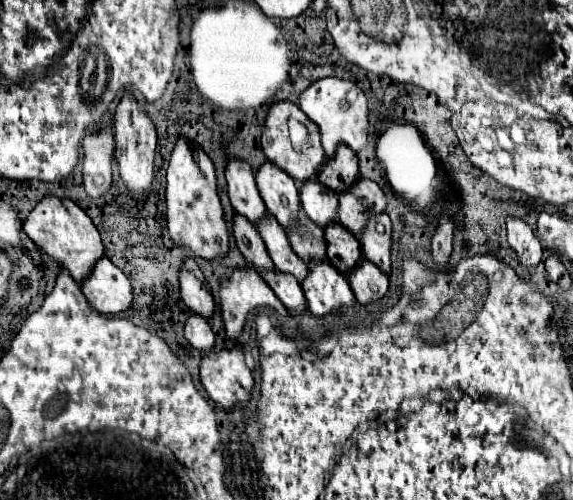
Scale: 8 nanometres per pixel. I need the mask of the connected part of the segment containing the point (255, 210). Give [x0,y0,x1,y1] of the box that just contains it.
[226,158,266,224]

